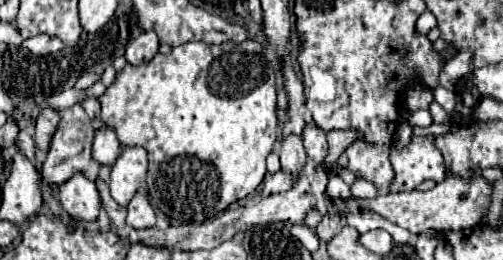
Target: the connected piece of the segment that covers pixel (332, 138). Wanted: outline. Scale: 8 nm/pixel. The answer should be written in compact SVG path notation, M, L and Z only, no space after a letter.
M330 130L326 134L326 138L328 138L328 144L330 144L330 152L328 152L324 164L318 166L318 170L324 170L326 164L336 162L340 158L340 154L344 152L344 148L348 148L358 138L358 134L354 130L346 130L346 132L344 130Z

